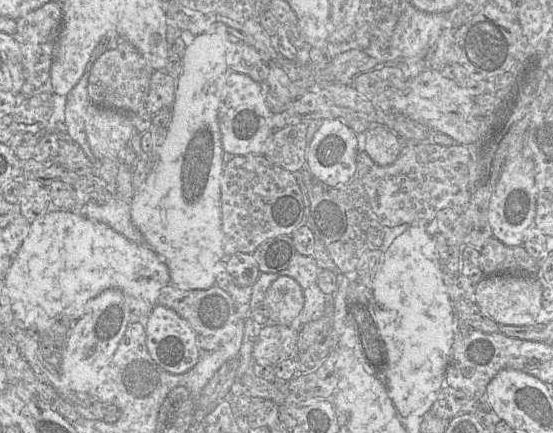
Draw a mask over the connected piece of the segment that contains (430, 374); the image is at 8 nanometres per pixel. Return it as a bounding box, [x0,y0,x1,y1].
[373,224,456,417]

